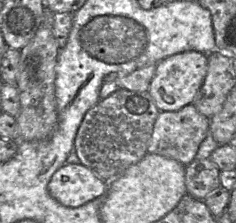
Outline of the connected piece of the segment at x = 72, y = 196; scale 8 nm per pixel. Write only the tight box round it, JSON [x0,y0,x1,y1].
[49,163,108,207]

